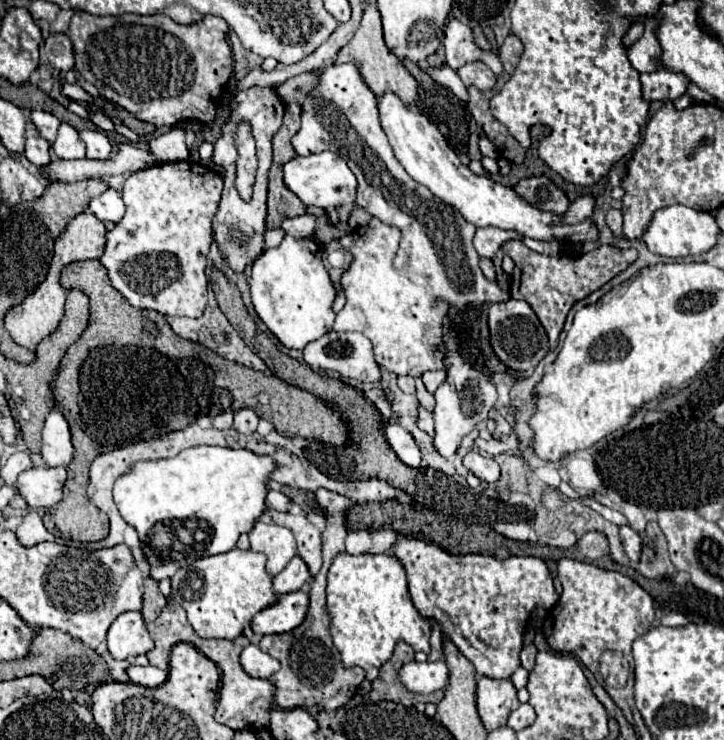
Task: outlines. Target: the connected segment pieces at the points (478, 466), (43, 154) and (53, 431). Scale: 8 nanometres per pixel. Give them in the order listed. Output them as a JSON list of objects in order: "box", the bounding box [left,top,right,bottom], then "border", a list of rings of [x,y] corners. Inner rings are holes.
[{"box":[463,452,501,484],"border":[[[469,452],[463,460],[465,468],[469,468],[479,480],[485,480],[487,484],[493,484],[501,478],[501,468],[493,458],[485,458],[479,452]]]},{"box":[25,122,51,166],"border":[[[27,122],[27,144],[25,144],[25,156],[29,162],[37,164],[37,166],[47,166],[51,162],[49,156],[49,142],[45,142],[43,138],[37,136],[35,126],[31,122]]]},{"box":[41,410,73,466],"border":[[[51,410],[45,420],[41,456],[47,466],[69,466],[69,462],[73,460],[69,424],[59,410]]]}]

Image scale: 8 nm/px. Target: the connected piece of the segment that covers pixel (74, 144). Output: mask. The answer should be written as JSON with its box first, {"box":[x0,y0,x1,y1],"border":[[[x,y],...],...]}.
{"box":[53,122,85,160],"border":[[[63,122],[59,126],[57,140],[53,144],[53,152],[57,154],[57,158],[63,158],[63,160],[85,158],[85,142],[81,142],[79,132],[73,126]]]}

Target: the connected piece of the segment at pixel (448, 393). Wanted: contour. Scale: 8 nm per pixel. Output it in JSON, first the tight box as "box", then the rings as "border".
{"box":[433,330,497,458],"border":[[[447,330],[445,332],[445,348],[447,348],[445,364],[449,364],[449,368],[447,368],[447,382],[443,382],[433,394],[435,400],[437,400],[437,406],[435,406],[435,412],[433,412],[433,420],[435,420],[433,446],[435,446],[439,456],[451,458],[451,456],[455,456],[459,452],[463,438],[471,430],[475,430],[479,422],[487,420],[489,410],[497,402],[497,390],[489,382],[489,378],[485,376],[483,368],[477,368],[475,364],[471,364],[471,362],[461,358],[461,354],[459,354],[459,338],[457,338],[455,330]]]}

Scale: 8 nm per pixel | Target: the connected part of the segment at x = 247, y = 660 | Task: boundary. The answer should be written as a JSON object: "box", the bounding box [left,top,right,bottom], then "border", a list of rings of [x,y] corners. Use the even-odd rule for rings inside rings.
{"box":[241,644,279,678],"border":[[[249,644],[241,652],[241,666],[253,678],[271,678],[279,670],[279,662],[255,644]]]}

